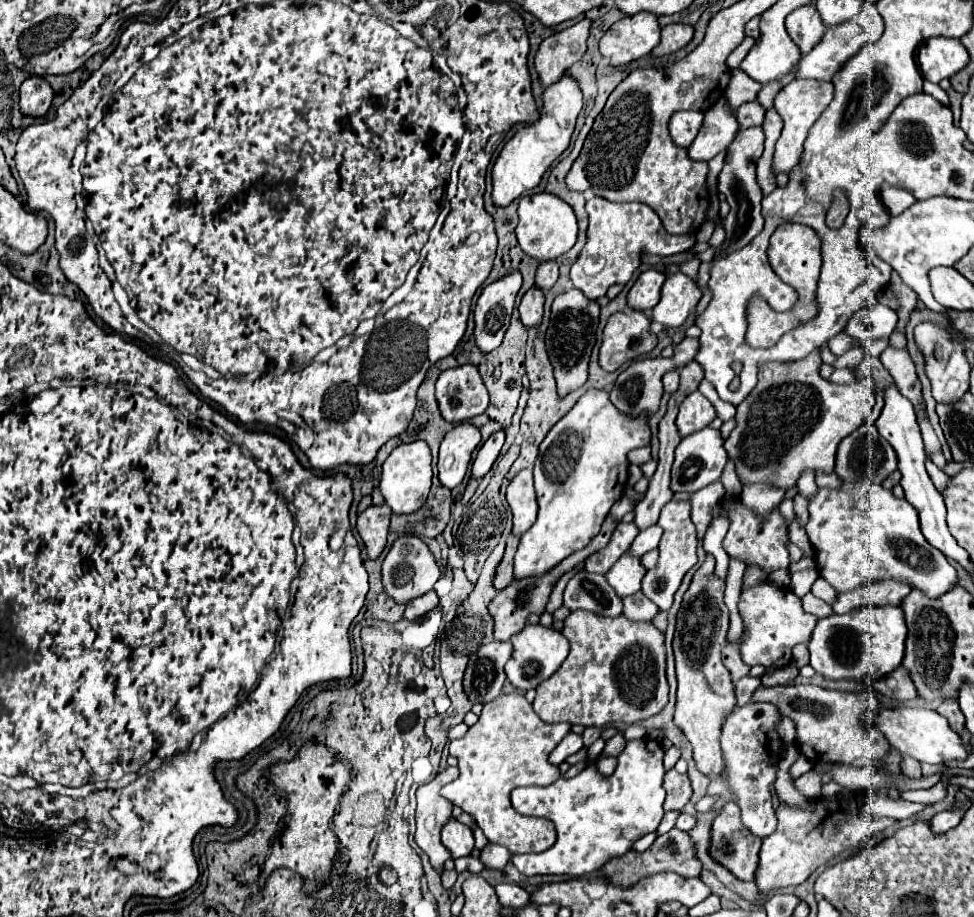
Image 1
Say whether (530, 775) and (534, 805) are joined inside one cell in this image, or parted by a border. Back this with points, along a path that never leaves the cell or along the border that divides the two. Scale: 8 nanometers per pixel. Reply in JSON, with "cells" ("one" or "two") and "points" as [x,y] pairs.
{"cells":"two","points":[[557,838],[555,825],[549,819],[520,815],[512,807],[511,792],[523,786],[550,785],[550,783],[553,783],[561,776]]}

